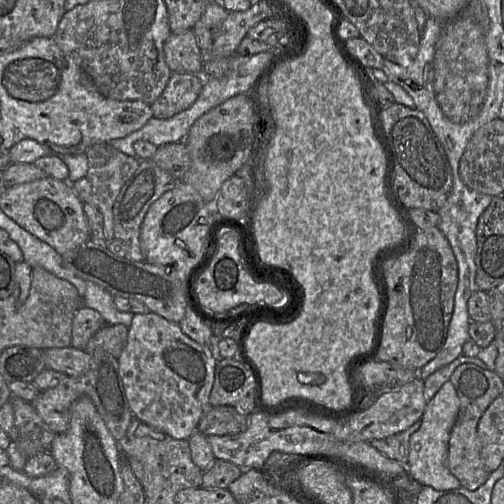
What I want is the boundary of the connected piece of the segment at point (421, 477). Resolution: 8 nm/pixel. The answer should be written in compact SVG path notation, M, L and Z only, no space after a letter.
M447 381L427 402L421 417L421 425L410 437L407 473L422 486L430 486L438 491L461 487L459 480L450 472L446 462L450 433L457 419L459 408L460 400L456 390L453 384Z

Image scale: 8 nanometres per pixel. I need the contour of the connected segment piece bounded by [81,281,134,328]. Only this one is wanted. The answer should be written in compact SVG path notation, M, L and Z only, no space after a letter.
M85 281L81 305L98 311L108 325L123 324L128 328L134 316L132 313L119 311L114 304L114 296L90 281Z

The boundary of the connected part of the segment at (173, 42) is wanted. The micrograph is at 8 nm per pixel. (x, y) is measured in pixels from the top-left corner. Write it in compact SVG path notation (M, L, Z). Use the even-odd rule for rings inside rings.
M193 30L172 33L164 43L164 56L172 73L202 75L202 56Z

